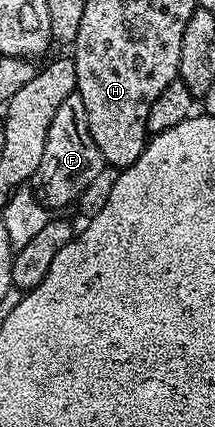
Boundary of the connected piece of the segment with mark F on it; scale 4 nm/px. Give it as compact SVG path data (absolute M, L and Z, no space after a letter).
M74 91L70 98L66 98L66 102L62 102L62 106L58 106L58 114L54 114L54 122L50 122L46 150L42 150L42 162L38 162L38 170L34 170L30 187L45 208L64 208L74 203L105 168L102 154L98 146L94 146L94 138L86 122L86 106L82 106L80 93Z

